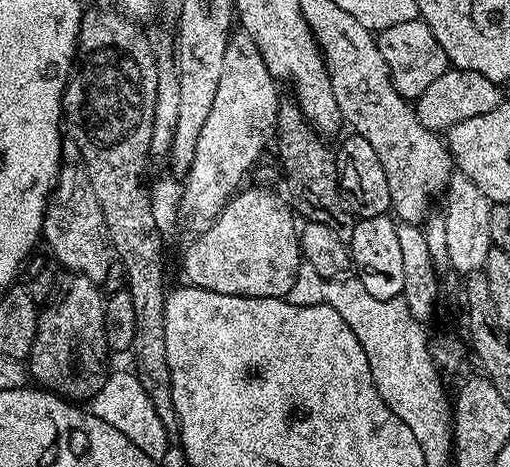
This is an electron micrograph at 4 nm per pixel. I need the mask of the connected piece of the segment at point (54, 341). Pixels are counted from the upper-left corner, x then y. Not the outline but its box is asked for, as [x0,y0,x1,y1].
[28,273,108,400]

